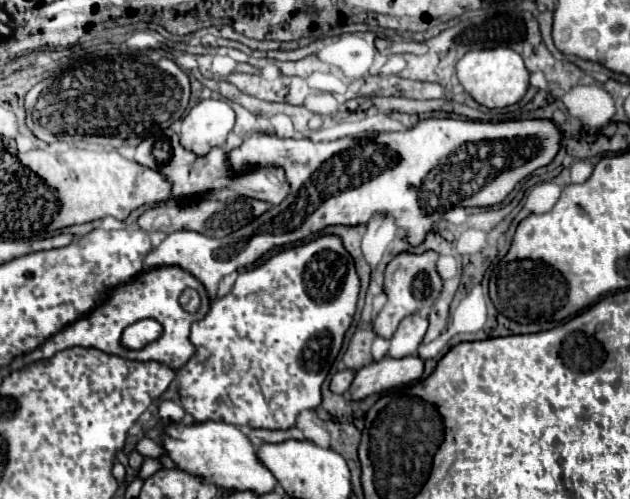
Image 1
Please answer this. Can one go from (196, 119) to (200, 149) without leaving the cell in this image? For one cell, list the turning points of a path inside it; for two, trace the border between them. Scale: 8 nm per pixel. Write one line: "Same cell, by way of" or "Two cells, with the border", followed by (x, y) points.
Same cell, by way of (200, 134)

